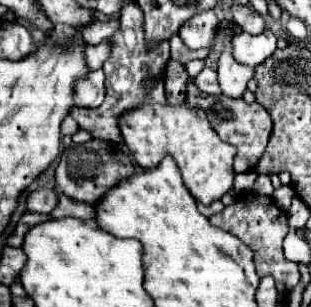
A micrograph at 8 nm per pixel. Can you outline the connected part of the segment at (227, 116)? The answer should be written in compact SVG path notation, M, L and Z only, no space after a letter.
M189 81L187 85L187 105L195 107L195 109L203 109L209 117L211 127L215 129L215 133L237 147L237 157L235 157L235 173L247 173L253 171L257 161L261 159L267 141L271 137L271 129L273 129L273 119L269 117L269 113L259 105L259 103L245 103L243 99L231 99L225 95L219 97L209 97L205 93L201 93L193 81Z

